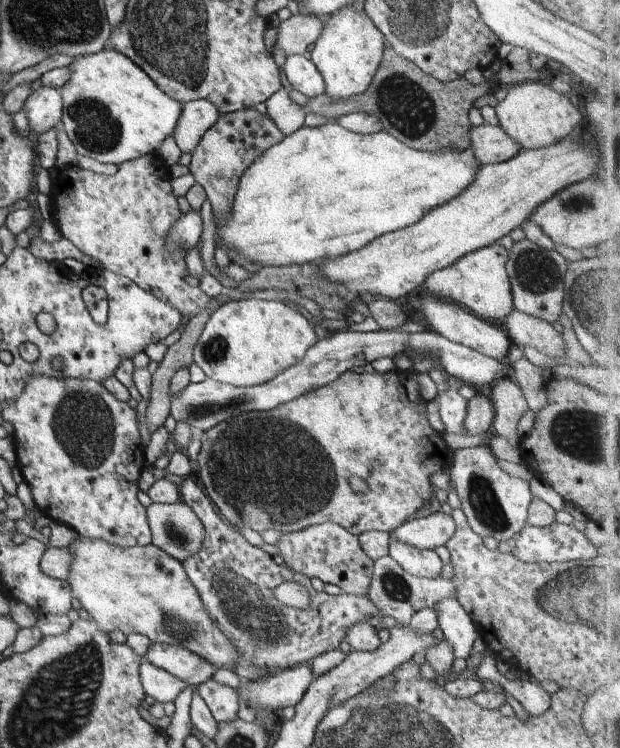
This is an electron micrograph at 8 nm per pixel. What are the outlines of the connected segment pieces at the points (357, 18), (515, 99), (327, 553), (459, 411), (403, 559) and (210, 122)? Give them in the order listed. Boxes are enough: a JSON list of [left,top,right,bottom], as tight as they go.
[[310,5,384,100],[494,81,583,151],[279,523,373,596],[434,388,467,435],[389,537,444,577],[173,99,219,153]]

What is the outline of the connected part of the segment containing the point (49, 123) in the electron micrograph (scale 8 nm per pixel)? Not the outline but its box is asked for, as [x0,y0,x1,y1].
[23,86,64,134]

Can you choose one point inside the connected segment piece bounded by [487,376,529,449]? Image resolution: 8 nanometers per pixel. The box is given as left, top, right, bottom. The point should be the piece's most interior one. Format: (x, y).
(507, 397)

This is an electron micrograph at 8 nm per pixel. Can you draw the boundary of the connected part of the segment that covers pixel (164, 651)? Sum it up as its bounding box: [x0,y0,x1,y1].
[142,643,217,686]

